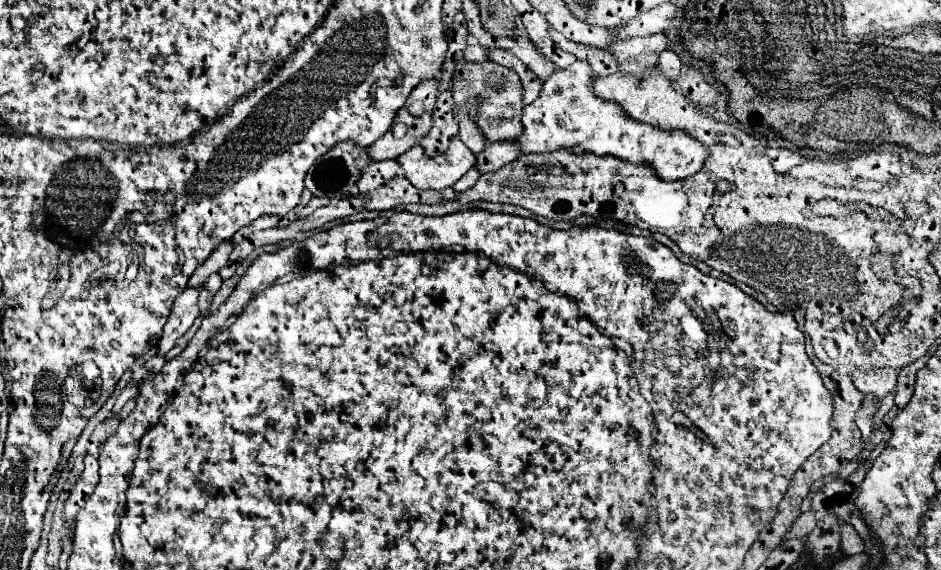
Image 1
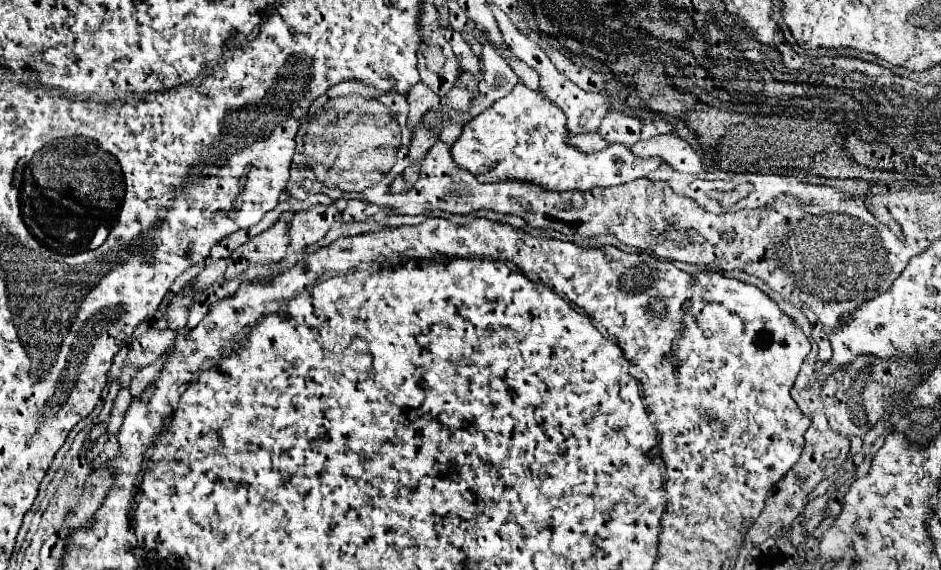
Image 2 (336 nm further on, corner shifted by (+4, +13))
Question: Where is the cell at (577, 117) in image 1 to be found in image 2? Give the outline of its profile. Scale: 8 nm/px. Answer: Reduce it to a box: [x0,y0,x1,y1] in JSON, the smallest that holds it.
[450,84,662,192]

